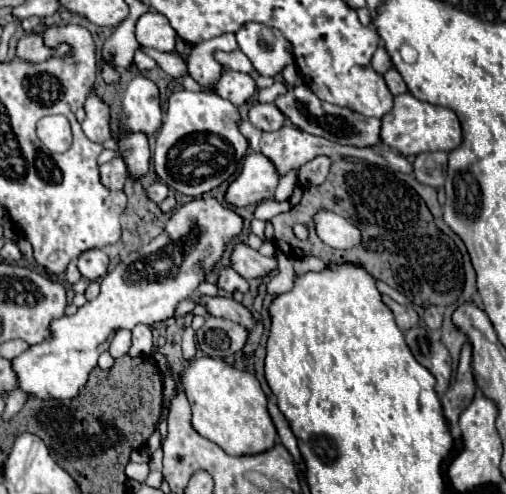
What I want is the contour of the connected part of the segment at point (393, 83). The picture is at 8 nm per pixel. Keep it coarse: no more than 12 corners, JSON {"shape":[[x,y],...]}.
{"shape":[[394,67],[386,71],[384,81],[392,95],[406,93],[408,87]]}

